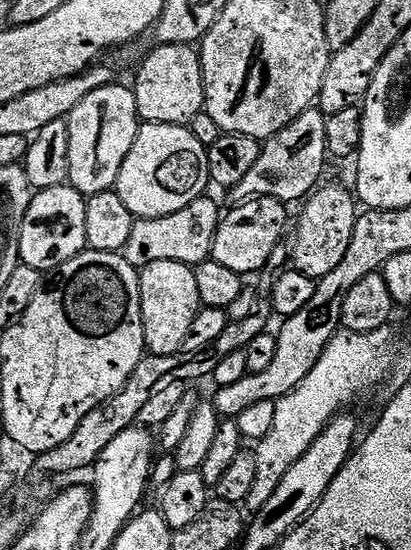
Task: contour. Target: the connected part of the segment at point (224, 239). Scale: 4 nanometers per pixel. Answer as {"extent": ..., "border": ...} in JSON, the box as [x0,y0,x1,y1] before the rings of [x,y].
{"extent":[210,196,285,274],"border":[[[272,196],[253,198],[237,205],[225,220],[221,219],[217,223],[210,259],[218,262],[218,266],[226,266],[226,270],[241,274],[259,273],[267,266],[280,240],[280,231],[284,228],[285,205]]]}

